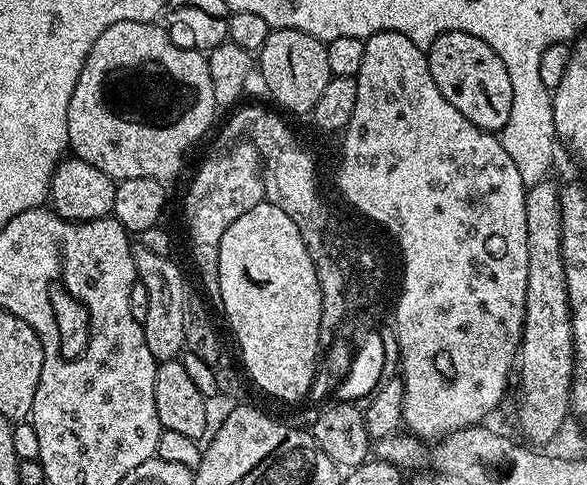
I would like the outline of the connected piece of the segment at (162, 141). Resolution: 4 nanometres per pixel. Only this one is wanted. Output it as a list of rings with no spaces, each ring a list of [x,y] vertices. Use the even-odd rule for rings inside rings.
[[[115,22],[115,26],[107,26],[87,54],[67,106],[67,134],[72,155],[103,170],[115,182],[134,176],[170,176],[178,166],[181,148],[205,125],[213,128],[213,115],[219,112],[215,90],[211,90],[206,53],[175,46],[168,31],[159,25],[157,22]]]

